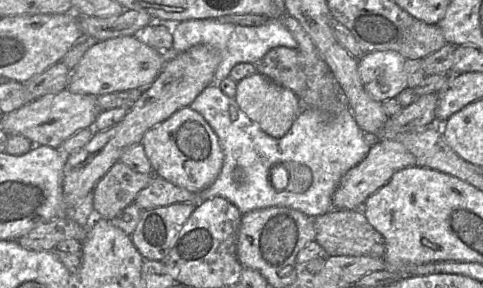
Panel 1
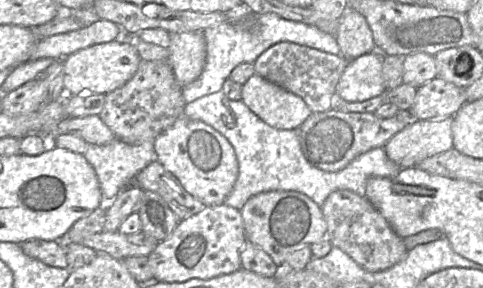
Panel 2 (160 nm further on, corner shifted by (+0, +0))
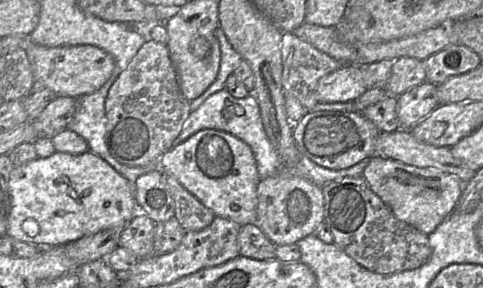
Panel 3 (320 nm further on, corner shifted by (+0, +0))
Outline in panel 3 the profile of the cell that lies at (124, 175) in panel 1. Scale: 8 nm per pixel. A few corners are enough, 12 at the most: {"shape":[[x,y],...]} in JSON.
{"shape":[[165,175],[175,217],[186,231],[207,228],[216,215],[178,180]]}

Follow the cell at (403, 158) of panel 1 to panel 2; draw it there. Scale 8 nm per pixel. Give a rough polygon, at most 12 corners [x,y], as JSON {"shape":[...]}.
{"shape":[[453,117],[415,119],[384,150],[401,169],[453,148]]}

